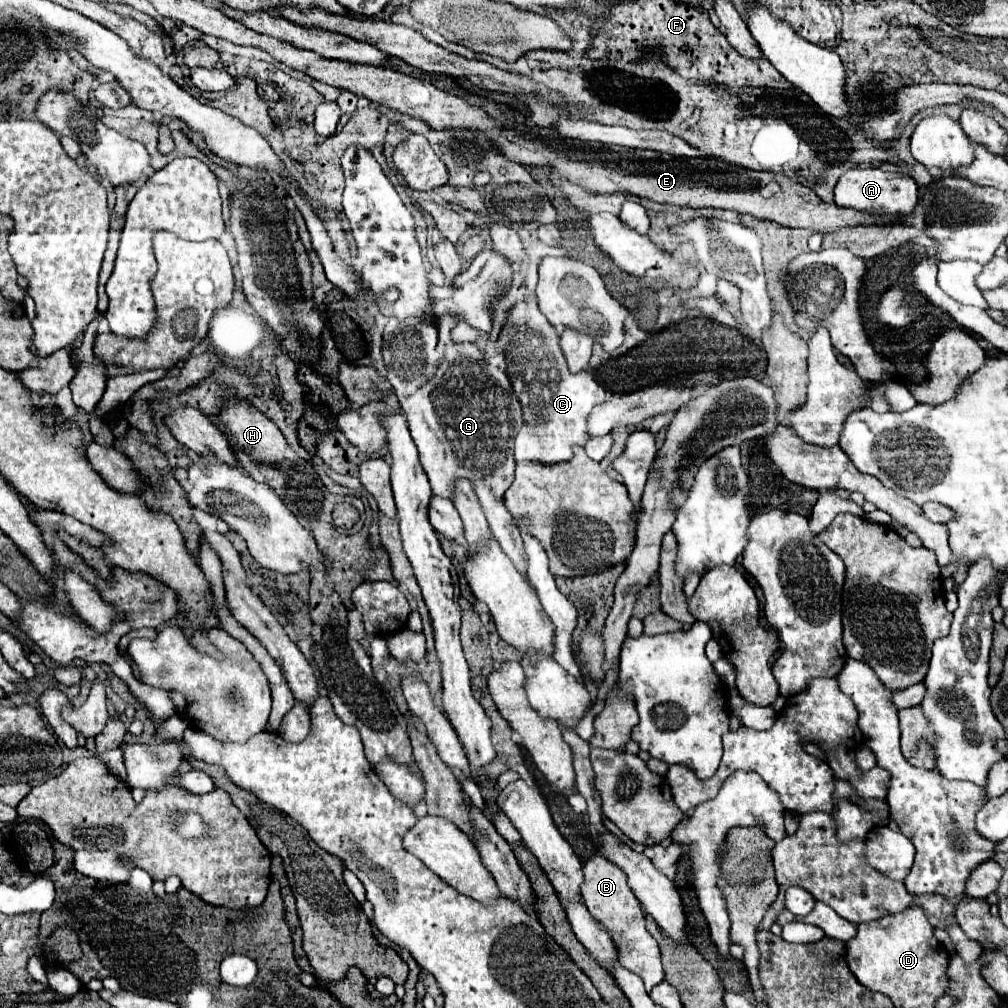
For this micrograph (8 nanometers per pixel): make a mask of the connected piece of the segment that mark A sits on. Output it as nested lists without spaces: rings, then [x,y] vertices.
[[[879,168],[871,170],[847,170],[837,180],[835,186],[835,204],[845,208],[855,208],[871,214],[895,214],[895,216],[911,216],[917,204],[917,184],[909,176],[899,176],[893,172],[883,172]]]

